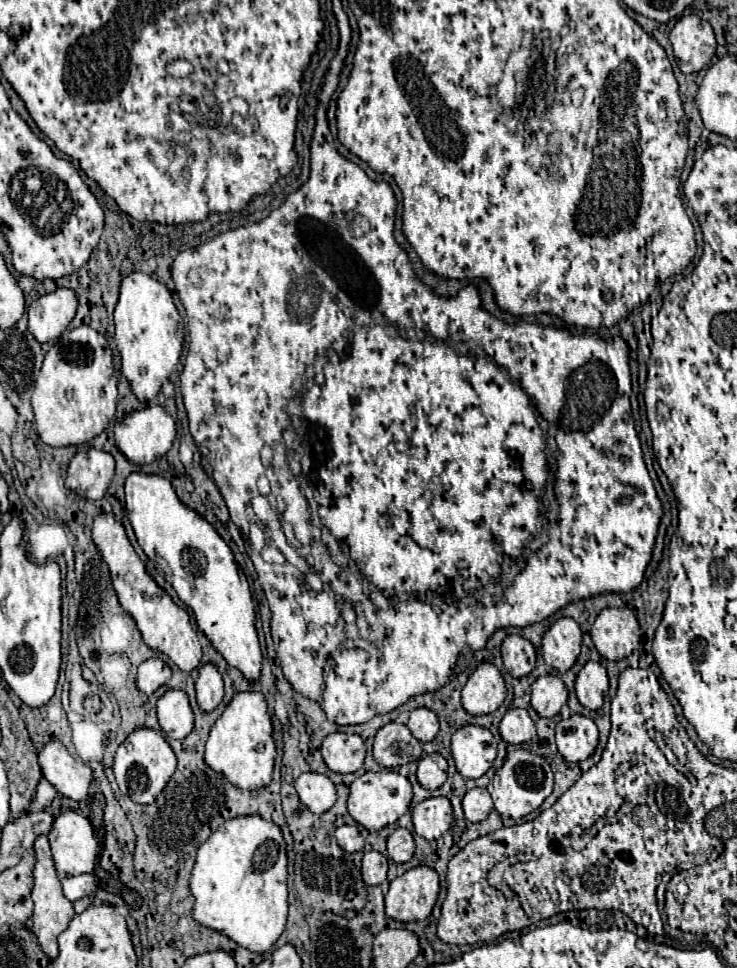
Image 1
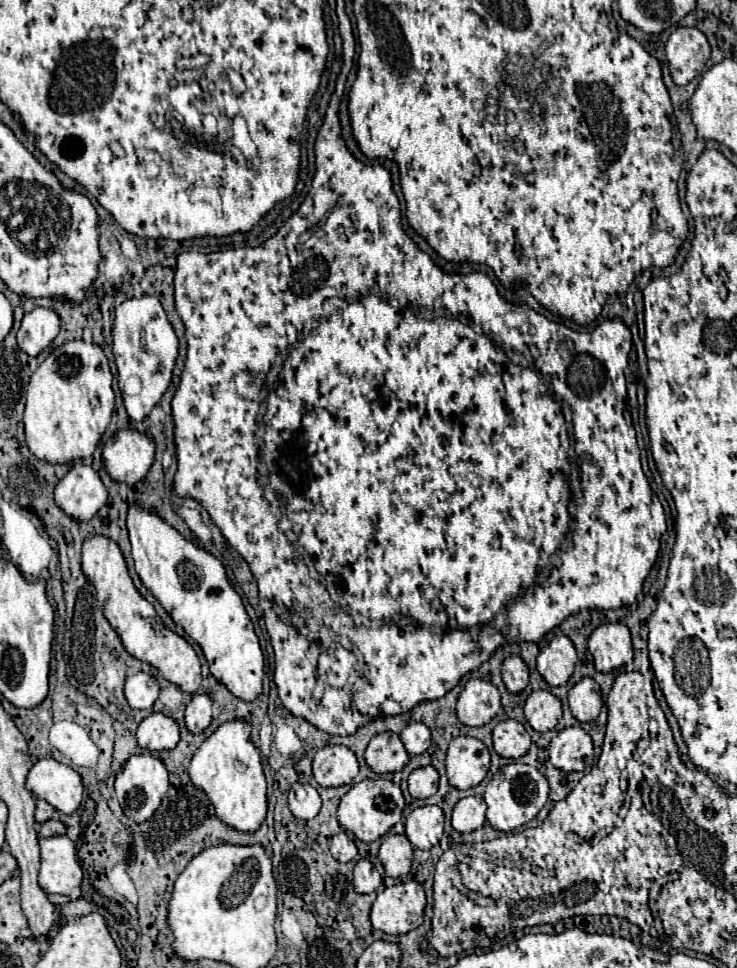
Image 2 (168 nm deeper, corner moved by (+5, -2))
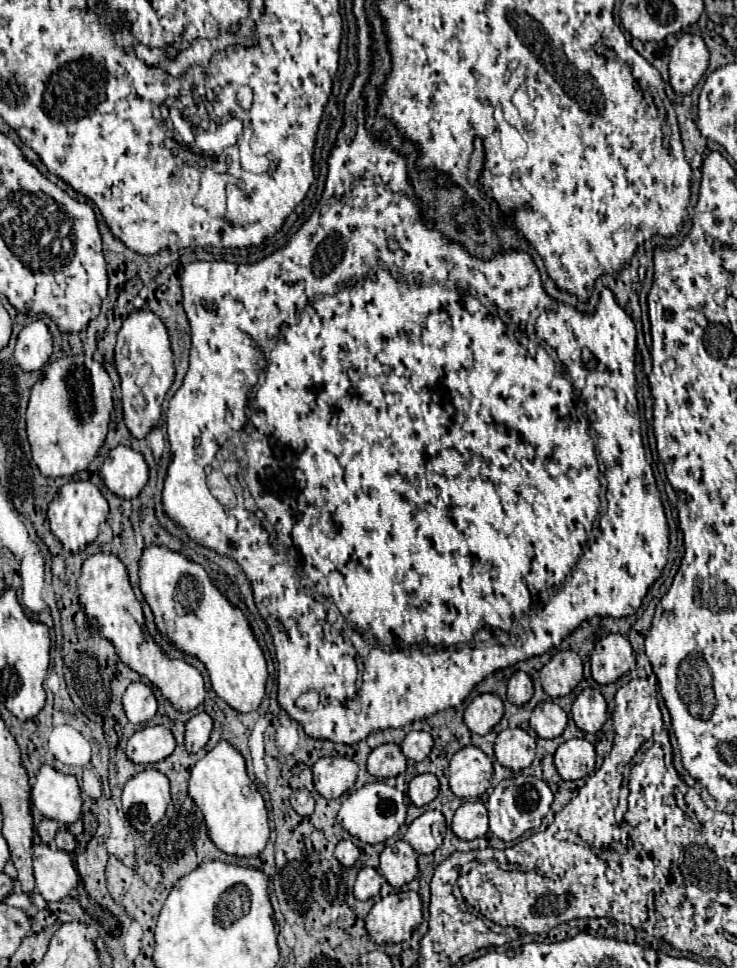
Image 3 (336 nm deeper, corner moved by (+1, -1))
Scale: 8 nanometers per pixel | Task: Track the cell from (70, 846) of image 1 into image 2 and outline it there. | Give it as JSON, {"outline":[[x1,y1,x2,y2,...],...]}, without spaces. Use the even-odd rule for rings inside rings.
{"outline":[[68,836,40,838,40,874,38,882,44,892,74,894,82,882,82,864,76,844]]}

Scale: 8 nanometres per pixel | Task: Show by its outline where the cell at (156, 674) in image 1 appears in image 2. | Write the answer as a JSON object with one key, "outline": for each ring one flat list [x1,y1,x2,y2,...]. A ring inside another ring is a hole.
{"outline":[[136,672,126,678,126,700,134,710,150,710,158,698,160,686,152,674]]}

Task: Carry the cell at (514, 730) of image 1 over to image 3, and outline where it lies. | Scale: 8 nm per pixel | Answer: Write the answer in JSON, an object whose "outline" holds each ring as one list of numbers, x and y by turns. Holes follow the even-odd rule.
{"outline":[[508,727,498,733,494,743,496,761,510,769,510,771,522,771,524,767,530,767,536,753,536,741,528,735,528,731,520,727]]}

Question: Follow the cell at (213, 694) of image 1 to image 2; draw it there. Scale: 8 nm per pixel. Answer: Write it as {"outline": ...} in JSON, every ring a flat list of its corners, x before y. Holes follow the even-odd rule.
{"outline":[[194,694,186,704,186,728,202,732,212,720,212,698,208,694]]}

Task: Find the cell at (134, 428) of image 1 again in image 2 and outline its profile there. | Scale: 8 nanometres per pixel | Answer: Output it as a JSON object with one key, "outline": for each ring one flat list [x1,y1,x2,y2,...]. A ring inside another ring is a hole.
{"outline":[[134,428,118,430,102,450,108,474,118,482,136,484,146,476,154,462,156,442,148,432]]}

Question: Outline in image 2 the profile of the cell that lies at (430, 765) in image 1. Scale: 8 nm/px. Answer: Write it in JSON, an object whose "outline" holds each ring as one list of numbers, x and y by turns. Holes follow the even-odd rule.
{"outline":[[424,766,424,768,414,770,408,778,408,790,410,790,412,798,418,798,418,800,424,800,424,798,436,794,436,790,438,790,436,768,434,766]]}

